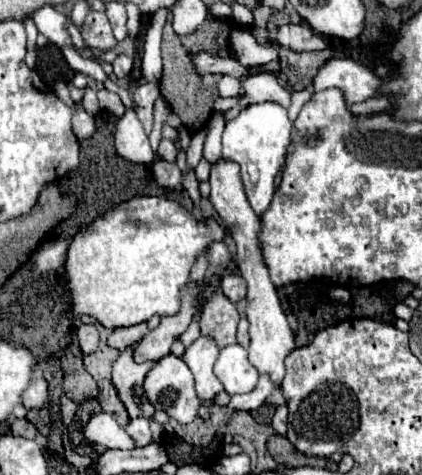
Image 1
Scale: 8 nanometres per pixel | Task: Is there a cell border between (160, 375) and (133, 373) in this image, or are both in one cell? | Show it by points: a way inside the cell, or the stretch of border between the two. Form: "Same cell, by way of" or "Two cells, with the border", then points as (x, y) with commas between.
Two cells, with the border (155, 362), (154, 368), (150, 369), (142, 383), (146, 399), (155, 407), (155, 410)

